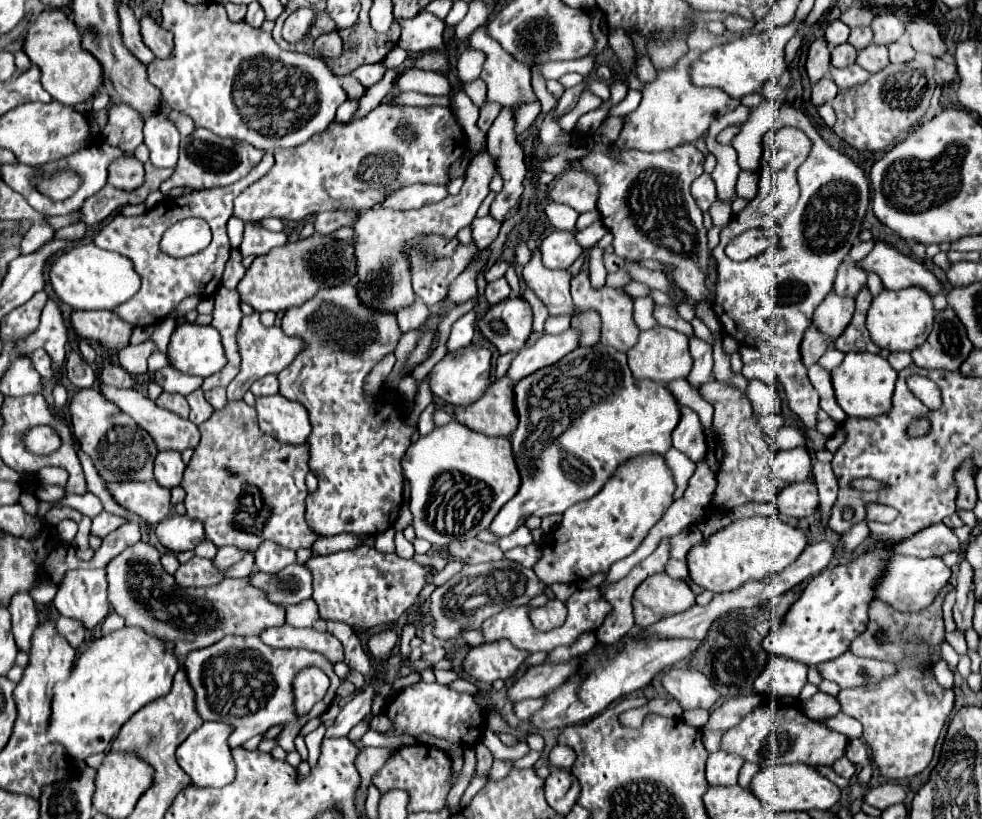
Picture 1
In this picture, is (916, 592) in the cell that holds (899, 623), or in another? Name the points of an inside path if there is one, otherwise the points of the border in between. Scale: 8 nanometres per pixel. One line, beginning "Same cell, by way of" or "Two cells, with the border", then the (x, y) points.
Two cells, with the border (875, 597), (887, 602), (897, 611), (918, 613), (931, 606), (937, 595), (949, 585)

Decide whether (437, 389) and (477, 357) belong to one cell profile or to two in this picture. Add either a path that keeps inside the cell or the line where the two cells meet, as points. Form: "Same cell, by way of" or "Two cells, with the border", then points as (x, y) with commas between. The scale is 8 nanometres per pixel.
Same cell, by way of (455, 372)

